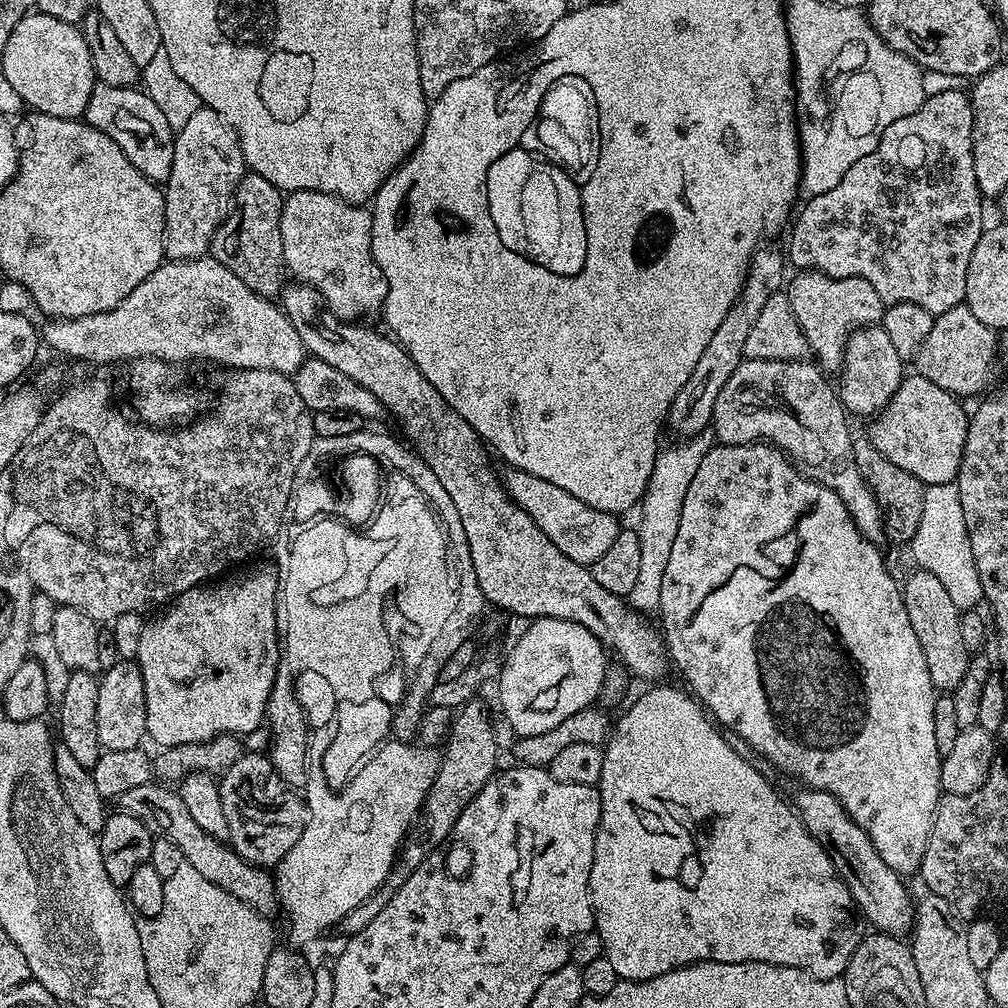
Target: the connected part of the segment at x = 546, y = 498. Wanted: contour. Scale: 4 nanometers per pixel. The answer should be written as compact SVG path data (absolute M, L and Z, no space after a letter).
M511 466L503 470L502 483L508 492L508 499L530 514L538 530L542 530L542 534L546 534L546 538L550 538L550 542L554 542L554 546L566 554L566 558L591 566L606 554L620 531L619 519L613 513L590 507L586 502L574 498L574 494L562 490L562 486L554 486L554 482L546 482L546 478L526 474L526 470Z

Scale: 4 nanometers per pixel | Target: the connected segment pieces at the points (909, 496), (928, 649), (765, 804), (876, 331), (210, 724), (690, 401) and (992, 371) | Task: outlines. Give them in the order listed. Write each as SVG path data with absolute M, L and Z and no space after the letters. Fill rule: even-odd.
M867 438L857 439L853 443L852 453L862 478L868 483L878 502L880 513L884 515L884 530L887 539L892 539L896 544L907 545L918 530L918 522L922 522L925 484L918 478L914 478L914 474L906 474L906 470L894 466L894 462L890 462L890 458L882 455Z
M915 570L908 576L908 581L903 581L902 591L904 593L904 605L906 606L906 614L910 614L910 626L914 626L914 634L918 634L918 642L922 646L922 654L926 654L926 670L930 670L930 682L937 693L951 694L955 692L957 686L962 682L968 661L970 659L970 651L966 642L962 638L962 630L960 629L961 609L954 606L950 594L946 594L946 590L942 586L942 582L938 582L938 578L934 578L934 574L927 570Z
M652 688L649 692L644 692L624 713L620 716L620 721L616 720L611 733L603 745L604 761L602 762L602 774L600 775L600 825L594 838L594 862L590 866L590 886L588 893L592 896L592 918L594 921L594 931L602 938L604 947L604 957L614 966L617 977L620 980L649 980L658 978L660 974L666 974L672 968L681 968L687 964L697 964L703 960L713 960L714 962L730 962L731 964L745 964L753 960L754 962L766 962L774 966L790 966L802 970L819 980L834 980L843 977L846 966L854 954L858 943L856 936L856 920L852 903L852 895L848 892L848 885L844 883L844 877L839 875L836 865L828 856L828 849L811 836L806 830L806 826L800 821L799 815L794 811L793 805L788 804L772 789L772 784L751 764L748 756L739 756L731 746L729 737L710 719L709 713L687 691L679 692L676 688Z
M869 324L868 327L853 332L844 347L844 367L839 377L840 384L838 383L838 395L845 413L853 417L856 415L872 418L883 412L890 398L894 398L894 390L898 390L904 380L904 368L905 360L898 354L898 350L894 350L890 337L880 324Z
M249 563L207 586L186 590L161 611L165 612L157 620L149 619L145 623L134 660L140 666L146 690L146 726L148 727L146 736L149 741L153 740L154 743L160 744L156 746L161 749L182 746L183 744L207 744L209 740L229 734L245 734L254 731L255 728L259 728L265 723L268 699L275 684L276 672L282 667L282 636L278 631L278 626L276 630L276 612L278 616L282 591L282 572L279 567L275 568L272 564L256 563Z
M761 246L753 254L752 261L748 263L748 277L744 279L744 289L741 290L740 297L736 299L726 318L722 318L722 326L714 330L714 338L710 338L706 350L702 350L702 358L698 358L694 374L686 378L686 386L678 390L678 398L674 398L672 409L668 411L667 423L672 424L673 430L678 434L677 437L696 436L703 428L711 425L714 402L718 394L722 394L722 386L730 382L730 374L734 374L734 370L738 370L740 361L745 359L744 343L746 334L750 334L750 326L754 326L758 314L762 314L766 298L770 298L772 292L785 287L784 264L786 268L786 256L781 249L779 252L776 248Z
M967 304L954 306L936 317L934 326L930 326L930 334L926 337L926 342L922 342L914 358L915 364L915 371L919 375L930 378L934 386L942 386L942 390L951 392L953 396L979 397L993 387L992 379L996 376L997 329L986 326L986 322L978 322L978 318L970 314Z

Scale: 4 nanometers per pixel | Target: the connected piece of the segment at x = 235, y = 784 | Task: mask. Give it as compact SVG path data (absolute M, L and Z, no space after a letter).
M245 754L223 772L218 780L220 793L222 794L222 811L226 813L226 826L230 826L228 840L233 850L248 864L254 864L258 868L272 870L279 865L281 860L290 854L294 842L302 838L304 821L306 819L306 804L303 799L295 796L295 791L290 790L289 785L274 774L271 759L263 755Z

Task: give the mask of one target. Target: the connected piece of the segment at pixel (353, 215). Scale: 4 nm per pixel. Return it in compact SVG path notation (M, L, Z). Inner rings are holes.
M314 190L289 192L284 198L280 219L284 266L297 281L309 284L320 297L323 307L340 320L359 321L381 311L388 293L388 283L372 257L372 214L367 207L348 204L342 198Z

